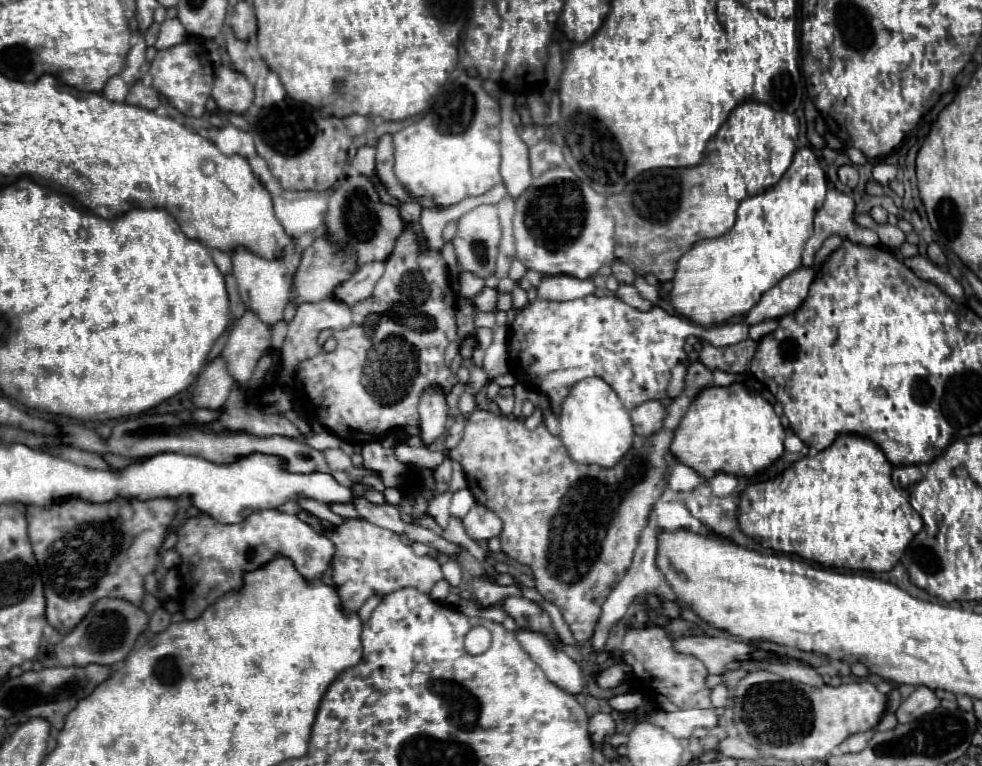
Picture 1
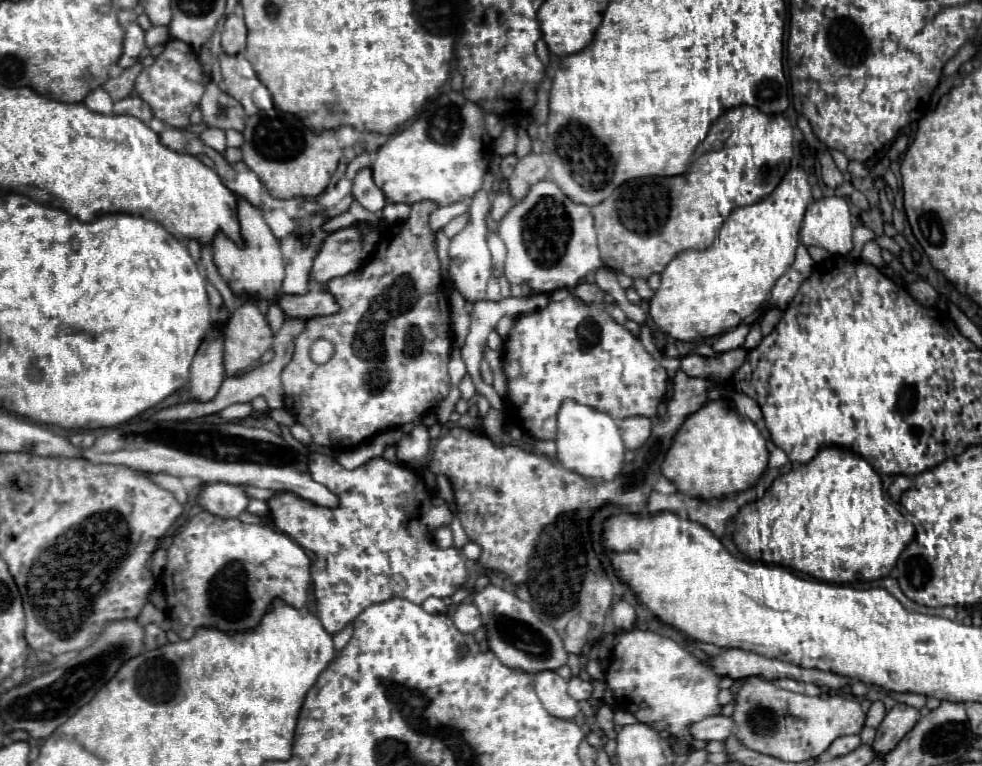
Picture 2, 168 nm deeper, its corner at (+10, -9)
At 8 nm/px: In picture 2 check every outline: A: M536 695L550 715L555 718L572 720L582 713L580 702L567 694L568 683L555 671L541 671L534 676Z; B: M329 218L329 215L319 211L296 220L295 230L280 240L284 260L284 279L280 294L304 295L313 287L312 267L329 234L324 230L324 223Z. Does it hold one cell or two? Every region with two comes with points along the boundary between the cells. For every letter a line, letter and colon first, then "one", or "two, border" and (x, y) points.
A: one
B: one

